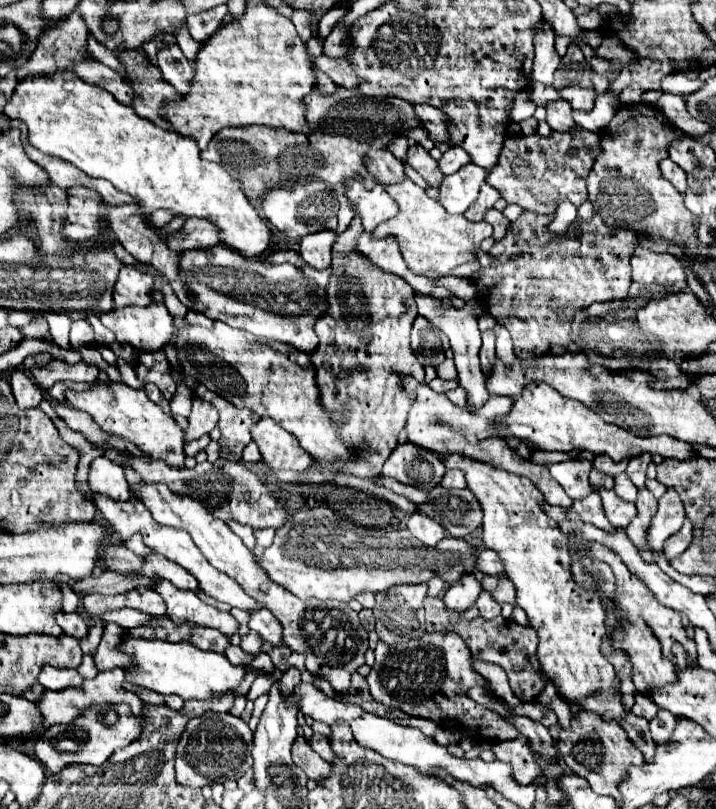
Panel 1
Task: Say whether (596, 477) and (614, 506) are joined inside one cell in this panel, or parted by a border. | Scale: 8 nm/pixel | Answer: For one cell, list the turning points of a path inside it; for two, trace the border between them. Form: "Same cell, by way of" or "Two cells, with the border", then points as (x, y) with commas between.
Two cells, with the border (598, 491), (601, 489), (614, 490)

